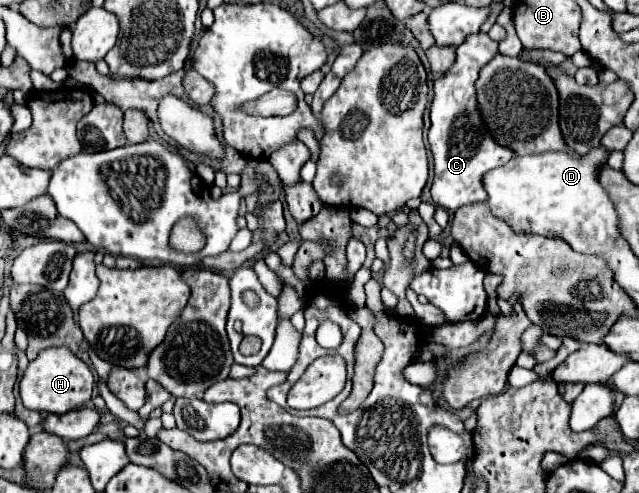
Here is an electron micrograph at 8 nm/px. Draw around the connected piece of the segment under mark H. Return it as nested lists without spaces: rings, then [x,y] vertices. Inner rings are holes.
[[[54,347],[54,349],[44,349],[42,353],[38,353],[34,361],[28,363],[20,381],[20,397],[24,407],[28,409],[46,411],[46,413],[68,413],[90,401],[92,387],[94,387],[94,377],[90,367],[74,353],[70,353],[70,349]]]

